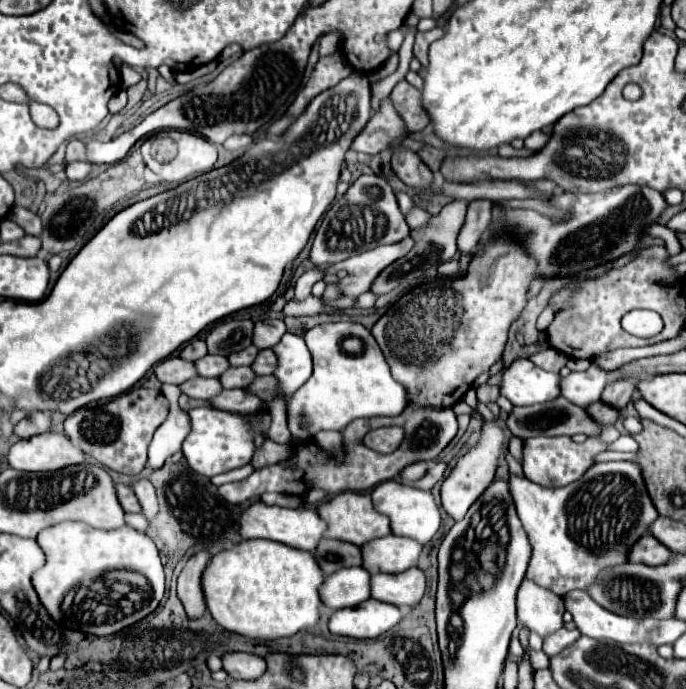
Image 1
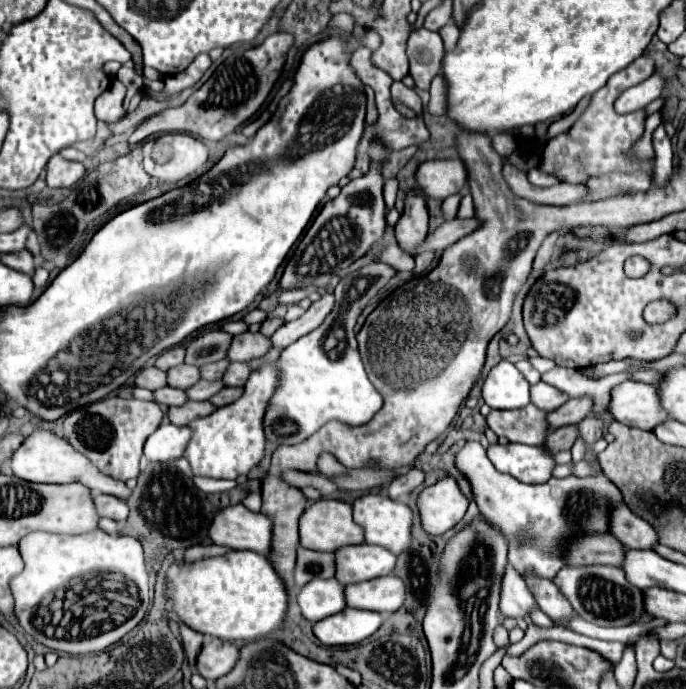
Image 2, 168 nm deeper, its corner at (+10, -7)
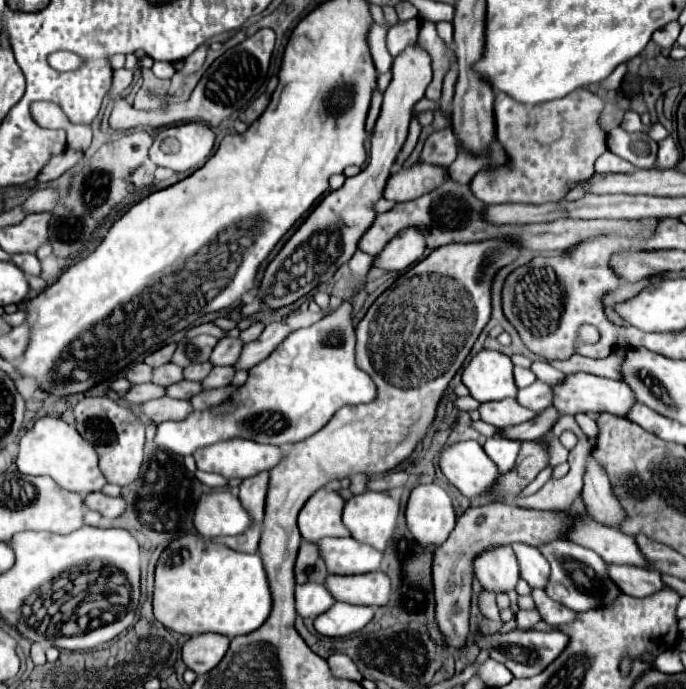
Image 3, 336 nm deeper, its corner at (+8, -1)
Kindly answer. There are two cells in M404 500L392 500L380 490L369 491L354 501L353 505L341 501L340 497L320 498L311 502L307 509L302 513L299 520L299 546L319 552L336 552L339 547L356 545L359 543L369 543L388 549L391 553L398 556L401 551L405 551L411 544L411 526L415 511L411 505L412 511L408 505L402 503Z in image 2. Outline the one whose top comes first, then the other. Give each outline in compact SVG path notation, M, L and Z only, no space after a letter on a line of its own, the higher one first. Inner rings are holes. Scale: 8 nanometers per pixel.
M380 490L369 491L354 501L352 507L352 518L364 531L364 542L370 545L378 545L388 549L391 553L398 556L401 551L405 551L411 544L411 526L415 511L411 505L412 511L408 505L402 503L404 500L392 500Z
M340 497L320 498L311 502L299 520L299 546L319 552L336 552L339 547L364 542L364 531L352 518L352 507Z

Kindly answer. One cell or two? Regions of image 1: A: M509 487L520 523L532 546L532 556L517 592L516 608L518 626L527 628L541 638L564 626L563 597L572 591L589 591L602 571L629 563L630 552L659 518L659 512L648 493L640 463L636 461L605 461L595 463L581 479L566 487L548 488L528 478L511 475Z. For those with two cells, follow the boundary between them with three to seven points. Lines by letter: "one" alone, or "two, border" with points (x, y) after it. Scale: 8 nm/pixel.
A: two, border (525, 579), (529, 579), (546, 590), (562, 597)

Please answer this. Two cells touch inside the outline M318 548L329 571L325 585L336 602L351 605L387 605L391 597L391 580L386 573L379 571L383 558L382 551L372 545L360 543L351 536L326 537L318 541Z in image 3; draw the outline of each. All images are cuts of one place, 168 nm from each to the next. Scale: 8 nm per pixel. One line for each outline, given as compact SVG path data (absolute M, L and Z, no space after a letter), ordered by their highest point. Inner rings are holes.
M326 537L318 541L320 555L326 563L329 574L353 576L378 571L383 552L356 541L353 537Z
M383 571L353 576L329 574L326 588L336 602L351 605L387 605L391 597L391 580Z

